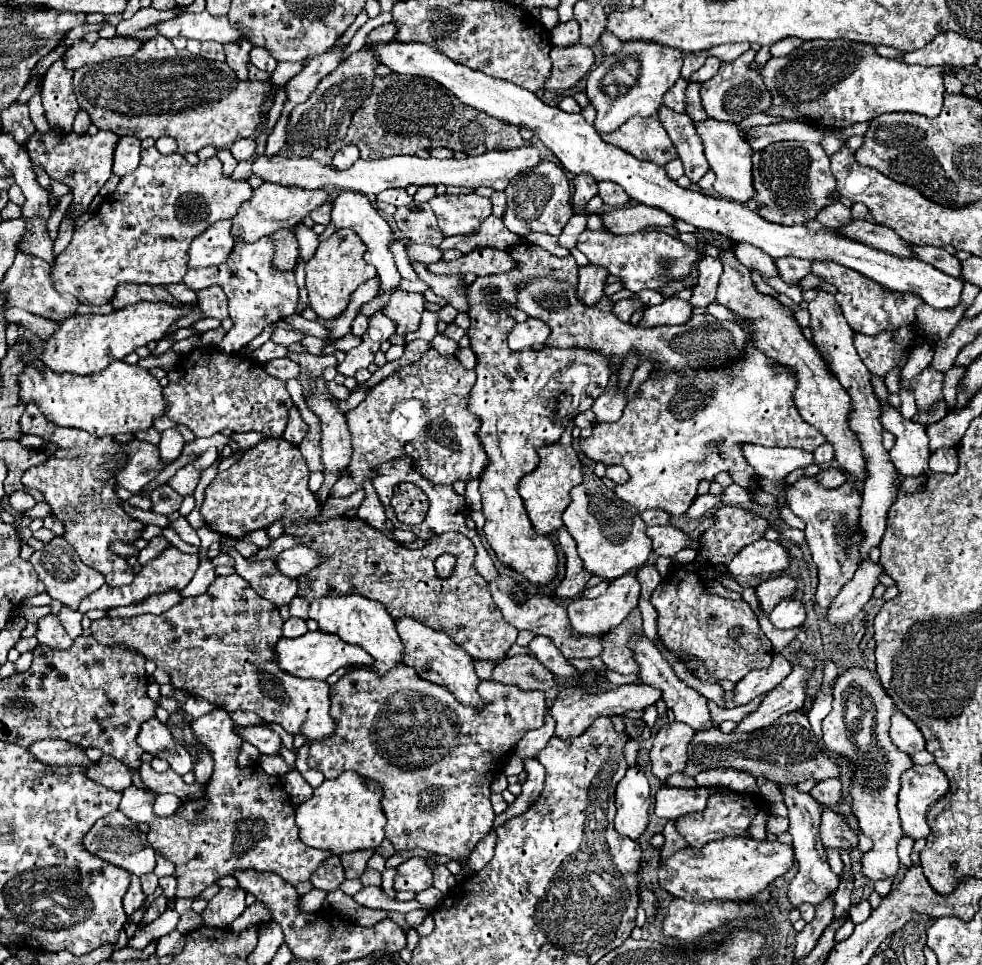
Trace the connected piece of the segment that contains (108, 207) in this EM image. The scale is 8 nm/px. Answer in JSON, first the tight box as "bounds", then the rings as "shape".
{"bounds":[52,147,252,305],"shape":[[[154,147],[144,149],[138,169],[120,179],[116,191],[104,197],[98,211],[82,227],[74,229],[70,245],[56,257],[56,267],[52,269],[54,289],[58,289],[58,293],[74,295],[80,303],[104,305],[112,301],[120,283],[180,283],[188,271],[186,261],[190,241],[218,219],[234,217],[234,213],[238,213],[238,205],[250,199],[250,193],[252,187],[248,181],[232,181],[222,175],[222,163],[218,157],[190,165],[178,153],[162,155]]]}

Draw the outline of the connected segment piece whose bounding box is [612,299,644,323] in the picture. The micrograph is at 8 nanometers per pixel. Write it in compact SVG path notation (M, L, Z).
M620 299L620 301L614 303L612 313L616 313L616 317L618 317L620 321L628 323L630 317L632 317L632 313L634 313L634 309L638 309L638 307L642 307L642 305L644 305L644 303L636 301L636 299Z

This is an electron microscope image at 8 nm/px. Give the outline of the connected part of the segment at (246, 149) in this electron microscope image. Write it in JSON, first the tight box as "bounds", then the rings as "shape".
{"bounds":[232,139,256,161],"shape":[[[238,139],[234,145],[232,145],[232,155],[238,159],[238,161],[244,161],[244,159],[250,159],[256,151],[256,141],[254,139]]]}

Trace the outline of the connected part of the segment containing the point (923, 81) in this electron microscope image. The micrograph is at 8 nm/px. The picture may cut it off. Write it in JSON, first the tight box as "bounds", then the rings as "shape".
{"bounds":[752,39,956,129],"shape":[[[844,39],[804,41],[794,53],[772,57],[762,69],[752,63],[752,69],[764,77],[766,87],[774,95],[774,103],[768,109],[770,115],[780,115],[790,121],[808,117],[818,127],[828,129],[844,129],[892,111],[936,117],[942,111],[944,77],[956,77],[954,67],[906,65],[898,59],[880,57],[872,45]]]}

